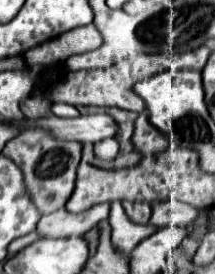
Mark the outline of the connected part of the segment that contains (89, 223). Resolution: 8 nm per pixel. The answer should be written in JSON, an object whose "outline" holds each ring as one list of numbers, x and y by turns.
{"outline":[[97,204,93,210,85,210,85,214,67,214,67,210,57,210,55,214,43,216,37,222,37,234,45,238,59,236,83,236,97,222,107,220,109,204]]}

